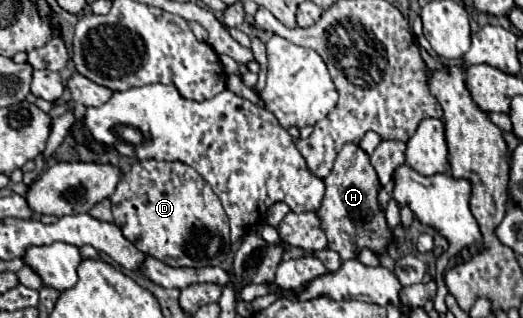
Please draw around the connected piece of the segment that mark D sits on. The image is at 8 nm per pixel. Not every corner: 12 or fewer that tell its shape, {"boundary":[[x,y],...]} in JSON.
{"boundary":[[135,162],[115,224],[169,266],[223,266],[229,218],[183,162]]}

